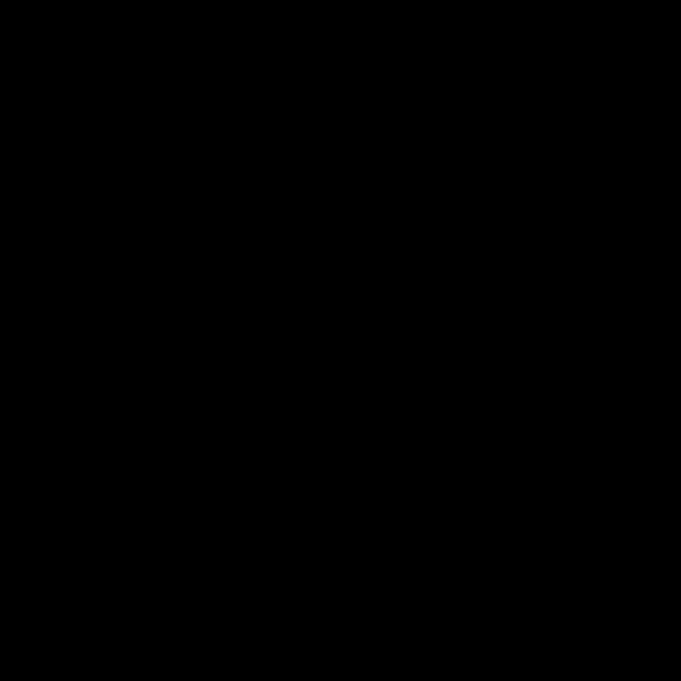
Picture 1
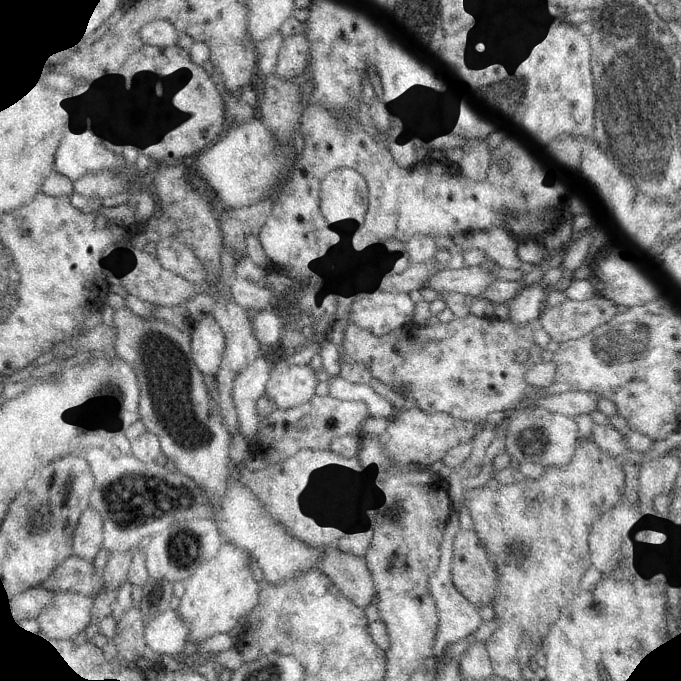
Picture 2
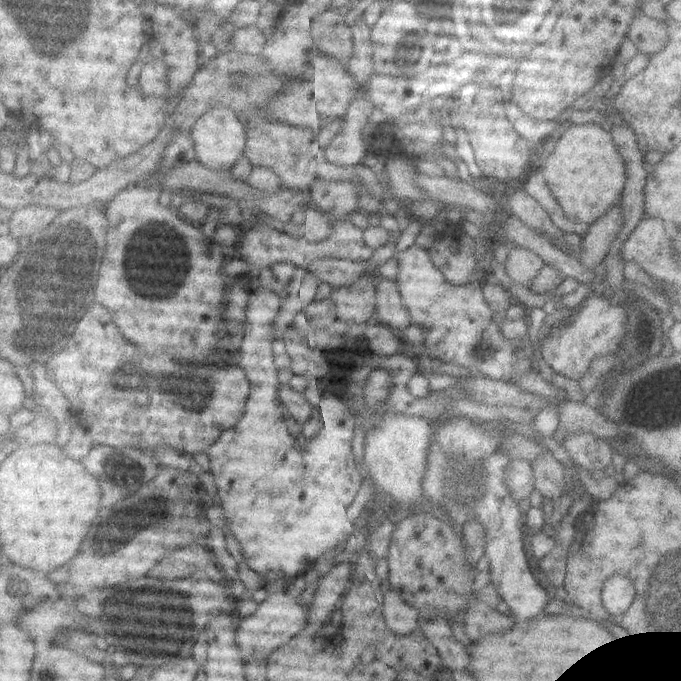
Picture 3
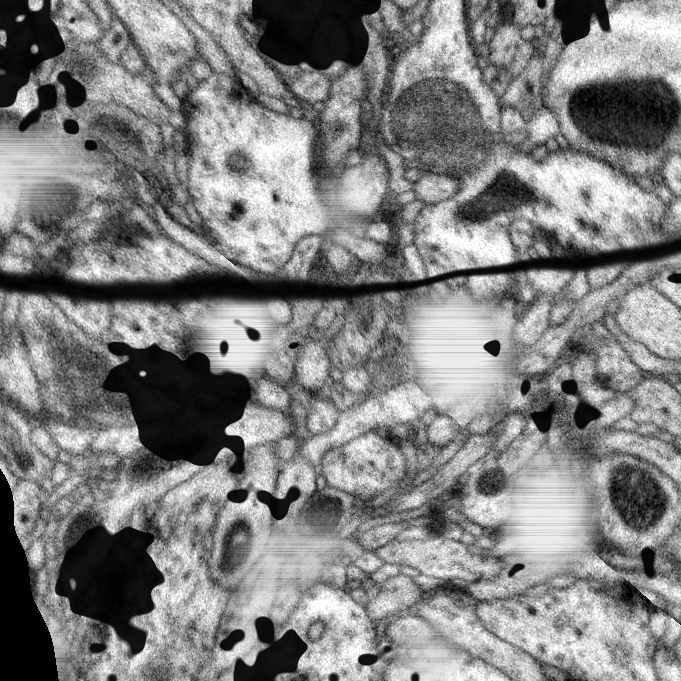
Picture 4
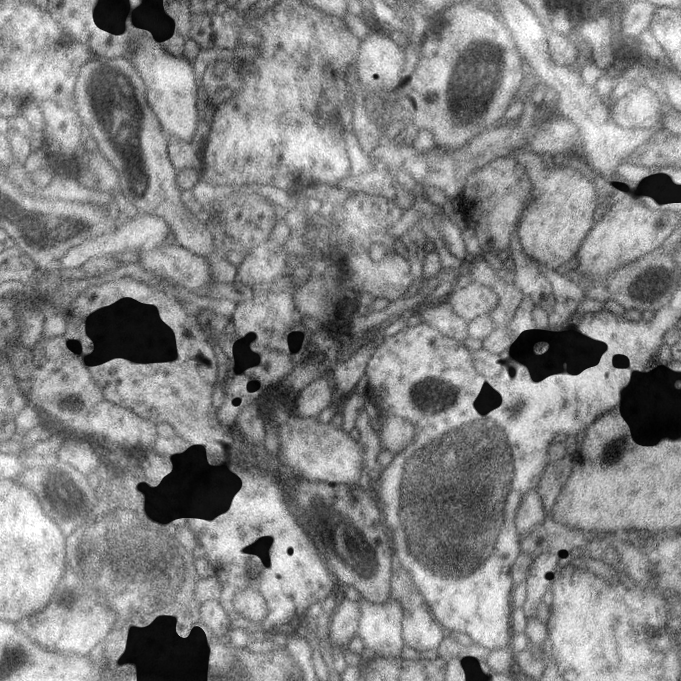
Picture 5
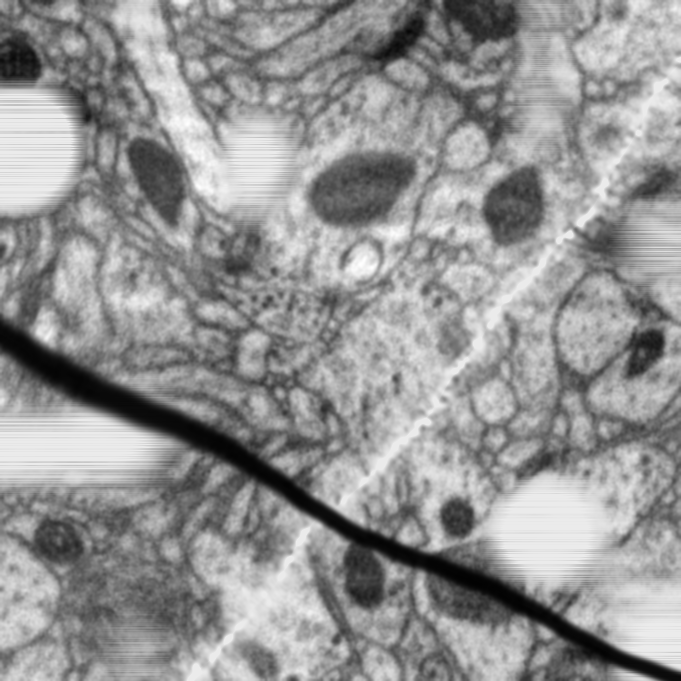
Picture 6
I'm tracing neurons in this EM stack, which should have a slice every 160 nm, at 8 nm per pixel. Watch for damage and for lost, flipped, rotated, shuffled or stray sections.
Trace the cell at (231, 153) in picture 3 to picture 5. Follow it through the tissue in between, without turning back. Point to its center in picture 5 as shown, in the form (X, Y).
(171, 85)

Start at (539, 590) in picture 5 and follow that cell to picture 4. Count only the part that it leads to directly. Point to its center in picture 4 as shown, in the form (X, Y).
(505, 48)

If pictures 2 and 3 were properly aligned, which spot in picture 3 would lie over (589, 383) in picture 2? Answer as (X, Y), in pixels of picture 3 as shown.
(331, 63)

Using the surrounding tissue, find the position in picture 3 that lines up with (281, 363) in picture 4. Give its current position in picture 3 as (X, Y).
(222, 237)

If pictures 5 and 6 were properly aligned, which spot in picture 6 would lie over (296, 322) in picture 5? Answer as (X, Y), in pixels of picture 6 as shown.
(341, 413)

